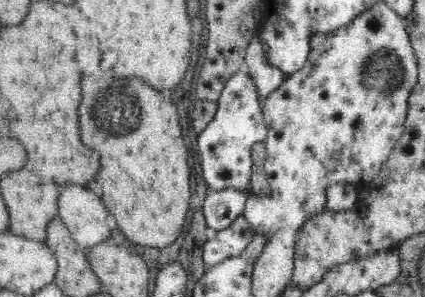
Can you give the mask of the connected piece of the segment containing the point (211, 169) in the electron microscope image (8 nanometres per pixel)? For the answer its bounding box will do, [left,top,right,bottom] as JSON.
[198,68,268,192]

